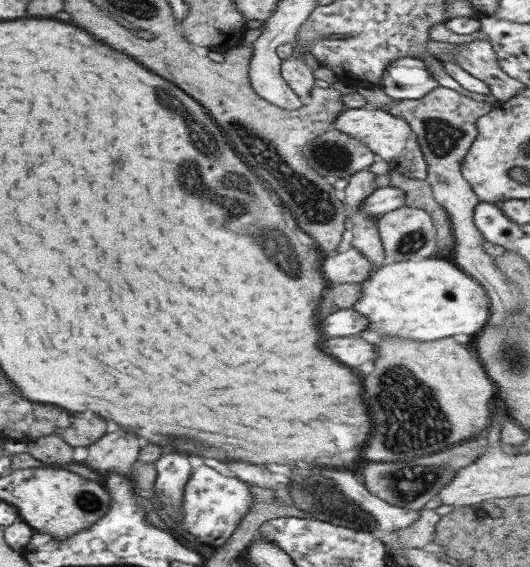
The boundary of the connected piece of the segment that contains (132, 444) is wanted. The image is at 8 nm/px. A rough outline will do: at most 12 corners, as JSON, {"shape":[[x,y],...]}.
{"shape":[[114,431],[89,445],[83,464],[106,480],[132,468],[136,435]]}

